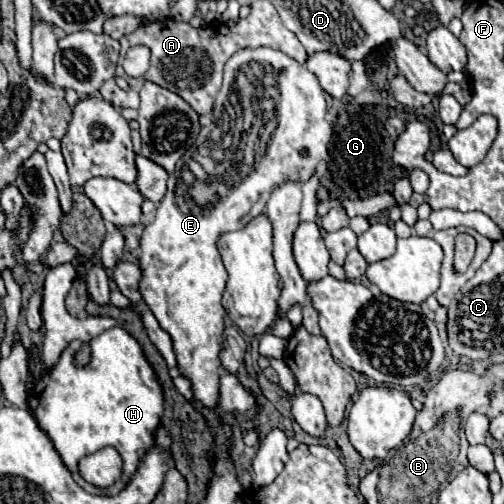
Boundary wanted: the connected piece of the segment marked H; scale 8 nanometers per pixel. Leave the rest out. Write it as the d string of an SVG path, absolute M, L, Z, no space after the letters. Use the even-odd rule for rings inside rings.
M111 327L107 331L103 331L101 335L97 335L95 339L89 341L91 345L91 361L83 367L75 365L75 353L81 347L81 341L73 341L69 343L69 347L63 351L61 359L57 361L55 367L51 367L41 381L35 385L33 395L29 397L29 409L33 413L33 417L37 419L39 427L47 433L47 437L51 439L55 451L59 453L61 461L65 463L65 467L71 471L75 483L95 495L115 495L119 493L127 481L133 477L135 469L139 467L139 461L143 459L143 453L147 453L147 449L151 449L151 445L155 445L155 433L157 427L161 423L163 417L163 391L161 385L157 381L155 371L151 369L151 365L147 363L143 349L139 347L139 343L121 327ZM103 447L115 447L123 459L123 475L121 479L107 487L107 489L99 489L93 487L89 483L83 481L83 477L77 471L77 463L81 457L91 455Z

